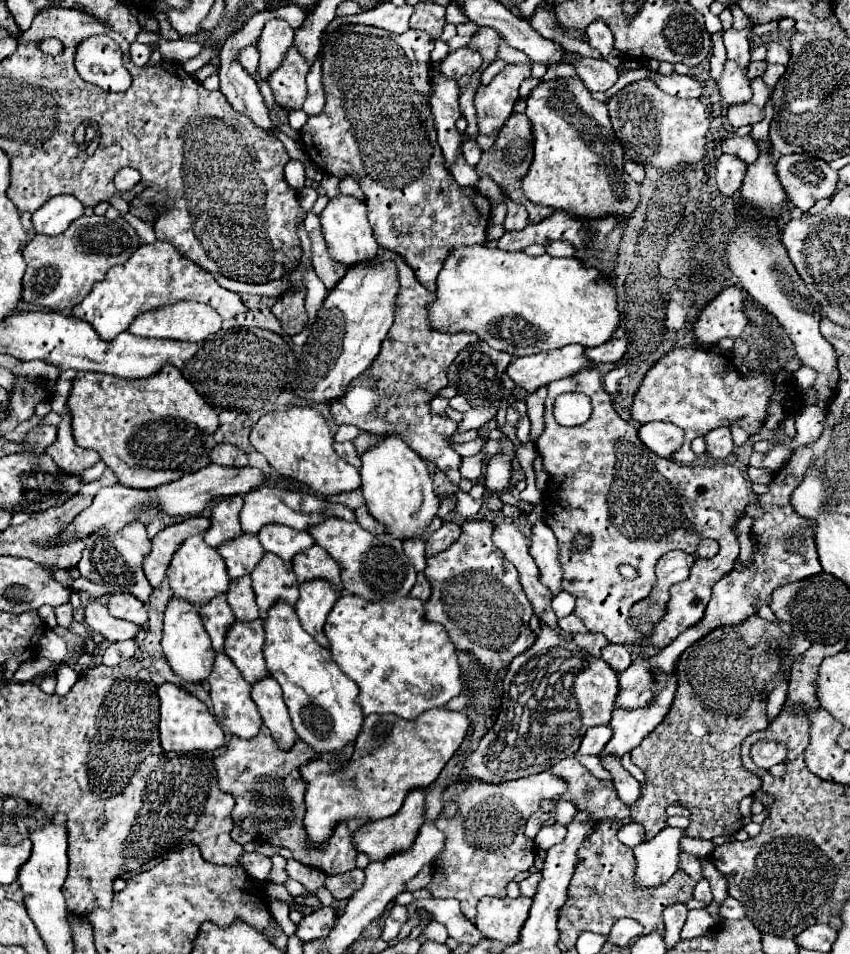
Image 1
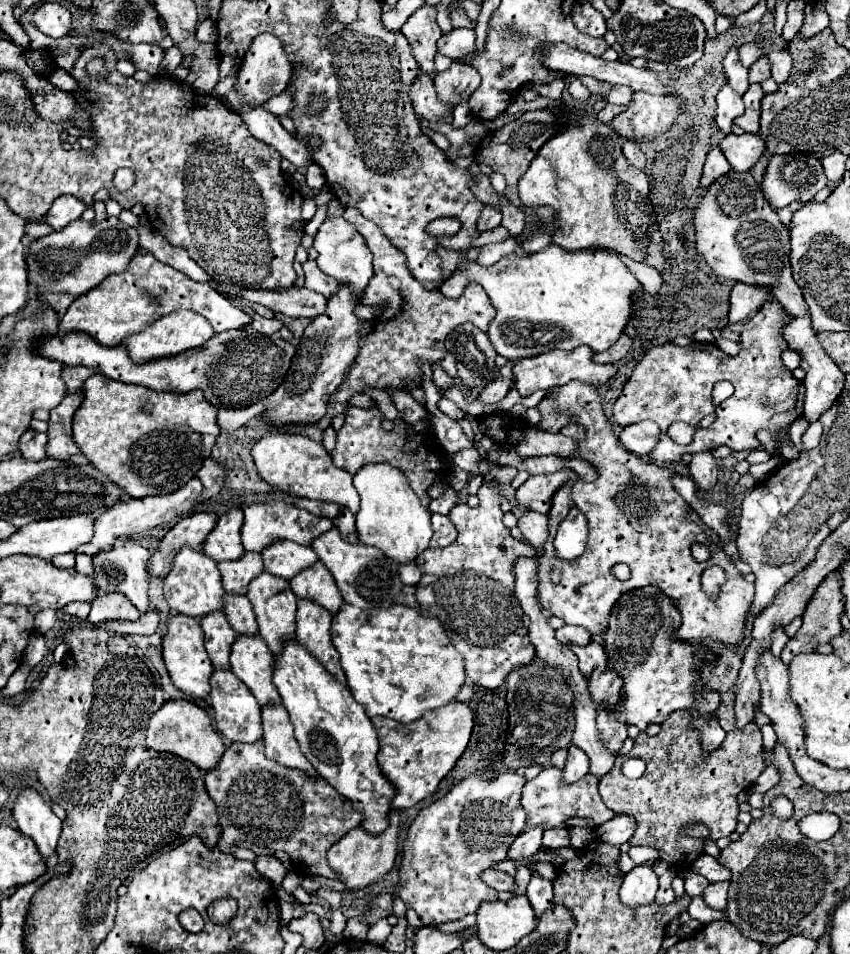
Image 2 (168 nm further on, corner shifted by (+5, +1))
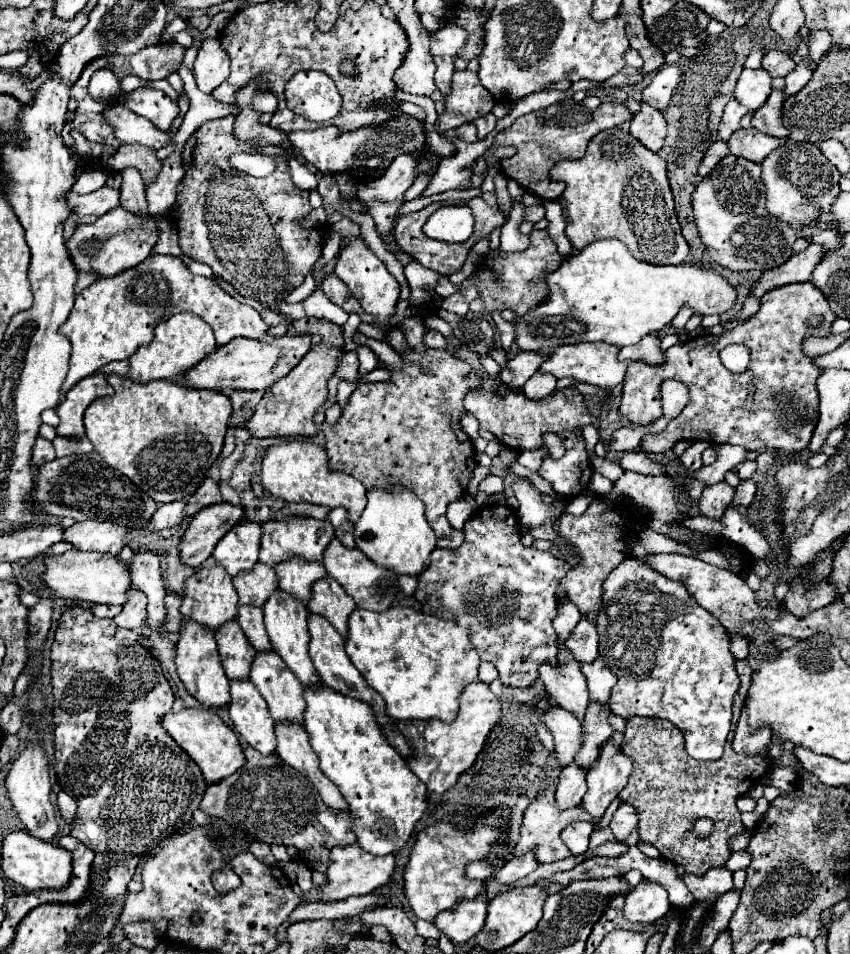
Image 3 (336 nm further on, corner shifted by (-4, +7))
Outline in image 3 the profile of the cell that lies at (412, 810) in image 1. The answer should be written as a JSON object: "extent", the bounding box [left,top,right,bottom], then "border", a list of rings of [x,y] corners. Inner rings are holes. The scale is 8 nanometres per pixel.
{"extent":[320,844,394,900],"border":[[[348,844],[348,846],[336,846],[330,852],[330,866],[328,866],[328,884],[324,888],[320,888],[322,892],[322,900],[344,900],[350,896],[362,896],[362,894],[370,894],[374,888],[386,884],[390,880],[394,872],[394,854],[386,854],[386,856],[372,856],[372,854],[364,854],[364,850],[360,850],[360,846]]]}

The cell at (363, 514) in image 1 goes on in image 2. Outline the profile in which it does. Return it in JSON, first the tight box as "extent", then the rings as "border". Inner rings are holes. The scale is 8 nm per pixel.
{"extent":[333,510,357,542],"border":[[[339,510],[337,518],[333,520],[335,528],[341,530],[341,536],[347,540],[347,542],[357,542],[357,534],[355,534],[355,514],[351,514],[349,510]]]}

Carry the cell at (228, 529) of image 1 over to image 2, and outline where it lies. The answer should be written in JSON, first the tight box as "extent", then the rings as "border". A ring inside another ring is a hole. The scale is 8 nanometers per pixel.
{"extent":[203,508,245,562],"border":[[[231,508],[225,516],[217,520],[217,526],[203,544],[203,552],[215,562],[241,558],[245,554],[245,548],[241,546],[241,526],[243,526],[243,512]]]}

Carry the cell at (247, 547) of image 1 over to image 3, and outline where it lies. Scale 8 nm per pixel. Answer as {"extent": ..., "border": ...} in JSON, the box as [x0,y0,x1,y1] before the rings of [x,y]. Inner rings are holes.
{"extent":[232,562,278,604],"border":[[[258,562],[252,570],[242,570],[232,578],[232,584],[240,596],[240,604],[264,604],[278,588],[276,572],[270,564]]]}

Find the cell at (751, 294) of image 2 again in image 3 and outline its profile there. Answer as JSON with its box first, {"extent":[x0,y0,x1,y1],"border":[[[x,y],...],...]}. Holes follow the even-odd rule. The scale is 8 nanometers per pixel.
{"extent":[750,244,824,298],"border":[[[810,244],[804,252],[794,254],[786,264],[774,268],[774,270],[762,272],[758,282],[754,282],[754,286],[750,288],[750,296],[762,298],[766,292],[770,292],[774,288],[780,288],[786,284],[796,284],[796,282],[808,282],[810,272],[814,270],[814,266],[822,258],[822,254],[824,254],[824,248],[820,244]]]}

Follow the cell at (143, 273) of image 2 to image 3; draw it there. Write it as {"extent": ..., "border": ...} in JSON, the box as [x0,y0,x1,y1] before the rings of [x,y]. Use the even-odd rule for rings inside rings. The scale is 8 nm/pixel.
{"extent":[62,254,268,396],"border":[[[150,254],[142,264],[120,272],[118,276],[96,280],[76,296],[72,314],[62,324],[62,332],[72,342],[70,370],[62,386],[62,396],[82,378],[98,372],[98,368],[114,360],[130,358],[130,354],[140,344],[148,344],[154,338],[154,326],[160,320],[168,320],[172,314],[184,310],[190,310],[202,316],[202,320],[210,322],[218,346],[230,342],[236,336],[266,340],[268,326],[252,306],[238,302],[214,280],[192,274],[182,258]]]}

